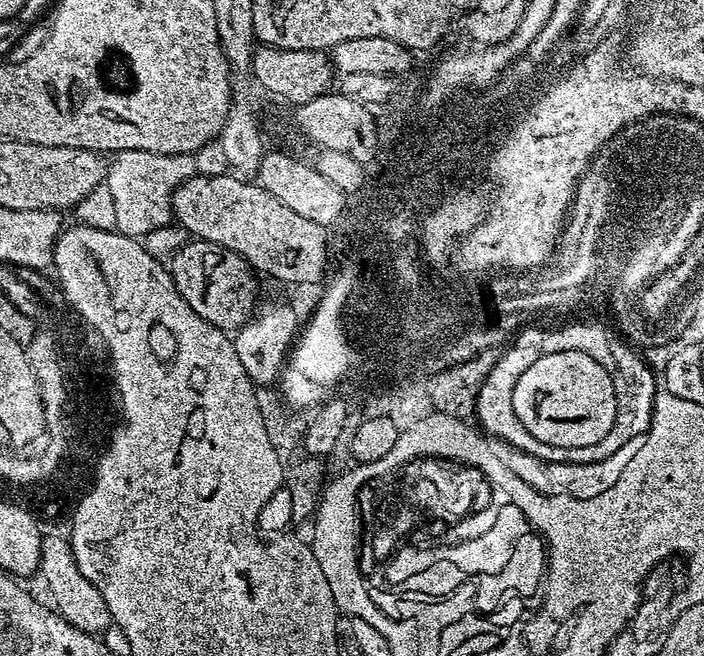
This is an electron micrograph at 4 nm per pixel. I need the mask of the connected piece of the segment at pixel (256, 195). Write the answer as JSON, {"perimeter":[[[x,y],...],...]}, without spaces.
{"perimeter":[[[229,174],[190,177],[172,195],[172,208],[175,223],[185,228],[195,239],[222,246],[242,257],[253,269],[261,268],[262,271],[269,272],[282,282],[288,276],[288,248],[296,248],[296,244],[300,242],[300,234],[288,236],[288,232],[302,232],[302,248],[306,246],[316,248],[316,254],[318,254],[318,246],[323,246],[323,233],[320,232],[318,222],[310,222],[310,218],[302,218],[302,214],[296,214],[294,210],[290,210],[290,206],[278,202],[278,198],[274,198],[274,194],[260,187],[259,183],[239,181]]]}

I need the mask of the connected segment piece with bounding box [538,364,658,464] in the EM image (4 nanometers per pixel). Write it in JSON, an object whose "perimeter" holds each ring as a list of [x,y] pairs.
{"perimeter":[[[640,364],[636,373],[631,376],[628,372],[616,372],[616,413],[614,414],[614,426],[602,438],[602,442],[594,442],[594,446],[574,446],[563,448],[562,446],[550,446],[544,444],[538,451],[539,457],[547,464],[593,464],[610,458],[610,454],[618,454],[630,438],[642,436],[652,425],[652,408],[656,405],[656,393],[658,391],[658,376],[651,372],[646,365]]]}

